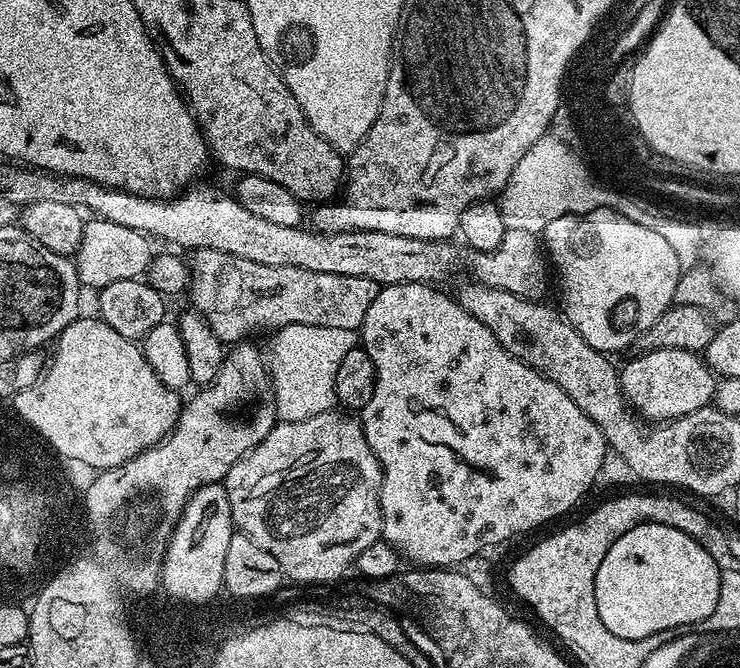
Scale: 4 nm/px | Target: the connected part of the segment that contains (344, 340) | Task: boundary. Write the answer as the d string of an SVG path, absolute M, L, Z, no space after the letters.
M291 324L275 329L270 352L270 375L276 414L281 421L302 422L314 414L331 412L337 407L338 366L350 350L358 347L357 330L334 330L334 326Z

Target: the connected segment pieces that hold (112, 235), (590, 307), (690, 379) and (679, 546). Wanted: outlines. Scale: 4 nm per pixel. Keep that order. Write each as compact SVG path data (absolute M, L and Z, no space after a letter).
M99 218L89 219L84 225L82 242L74 257L81 285L85 289L99 290L110 286L110 282L141 279L153 261L151 243L153 241L145 233L130 230L130 226L118 226L118 222Z
M599 208L586 214L566 214L562 218L554 218L554 222L550 222L550 226L546 226L543 230L542 244L550 257L550 264L555 275L556 272L560 275L561 305L559 304L559 307L562 309L562 315L570 326L574 326L574 330L578 330L578 334L582 334L582 338L586 338L586 342L590 342L590 346L594 346L594 350L613 354L612 352L620 352L631 344L635 345L644 332L650 330L650 326L654 326L654 322L658 322L658 318L662 318L664 311L673 305L674 290L678 286L678 278L682 271L678 254L674 254L674 246L670 246L666 238L654 234L654 230L650 230L647 226L638 226L638 222L630 222L630 218L618 214L612 208Z
M676 349L644 350L639 354L619 369L620 388L624 399L645 421L677 420L713 403L718 377L705 364L703 355Z
M658 522L634 526L634 530L622 534L620 543L612 549L611 556L608 556L604 561L604 567L600 569L599 580L595 582L594 588L594 602L598 606L598 618L602 618L602 626L606 626L606 630L610 630L610 634L631 640L644 640L648 636L660 636L665 634L664 632L670 631L671 628L680 630L685 626L698 626L694 624L703 625L710 618L710 614L714 614L714 606L718 606L721 575L720 567L714 562L714 558L710 558L710 554L706 554L706 550L702 550L702 546L698 546L698 542L694 542L694 538L690 538L690 534L686 534L682 530L674 530L674 526L662 526Z

